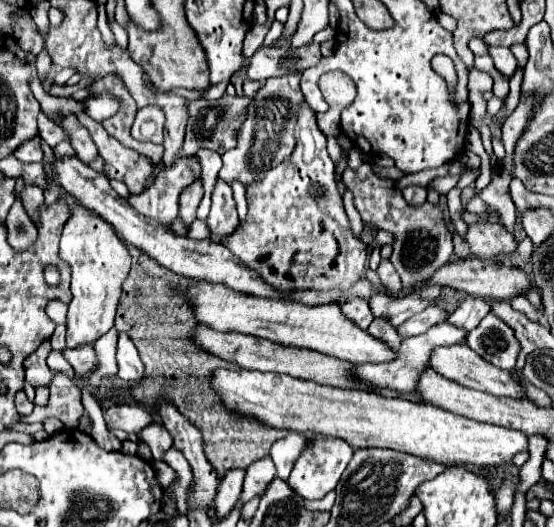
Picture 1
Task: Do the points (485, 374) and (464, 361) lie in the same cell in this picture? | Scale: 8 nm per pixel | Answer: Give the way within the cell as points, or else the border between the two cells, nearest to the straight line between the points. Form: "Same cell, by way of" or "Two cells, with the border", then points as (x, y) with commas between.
Same cell, by way of (475, 369)

